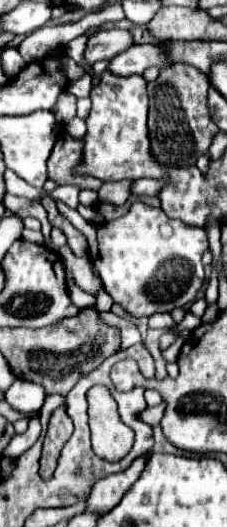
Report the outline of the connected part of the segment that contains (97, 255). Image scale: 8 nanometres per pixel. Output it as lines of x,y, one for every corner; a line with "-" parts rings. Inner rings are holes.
56,201
56,207
62,217
86,235
90,261
106,293
132,315
152,317
154,313
170,313
174,307
184,307
196,299
204,285
204,267
200,259
208,249
208,237
202,227
170,219
162,209
140,201
136,201
126,215
102,225
88,223
62,201

